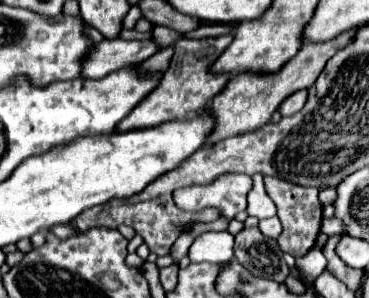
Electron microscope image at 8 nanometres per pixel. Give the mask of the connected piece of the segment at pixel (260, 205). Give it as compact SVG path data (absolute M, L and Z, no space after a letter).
M255 174L253 176L253 190L247 195L247 214L255 216L259 220L275 216L275 204L267 196L263 188L263 176Z

